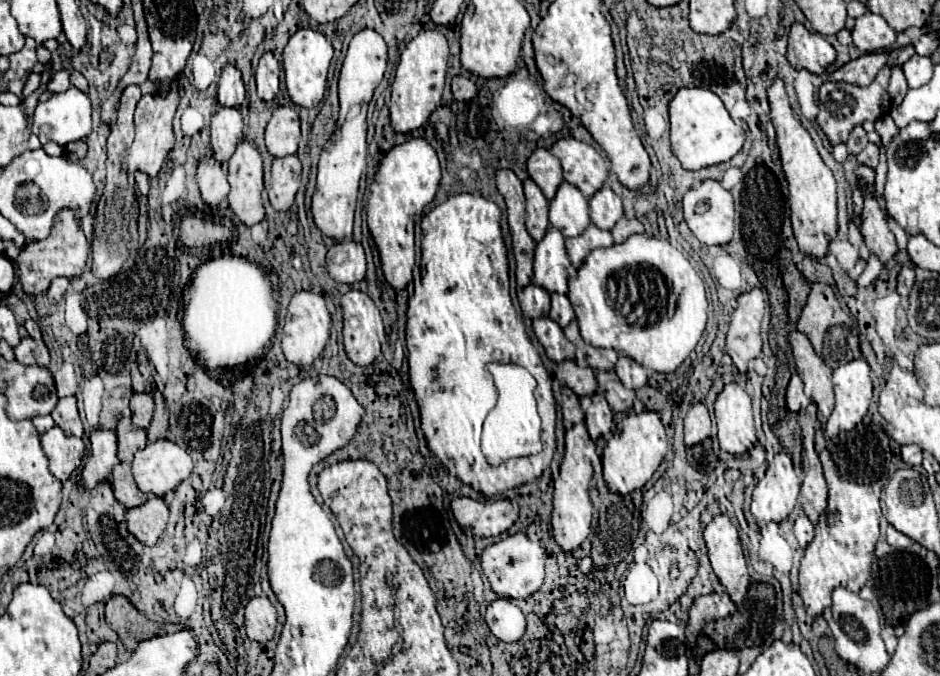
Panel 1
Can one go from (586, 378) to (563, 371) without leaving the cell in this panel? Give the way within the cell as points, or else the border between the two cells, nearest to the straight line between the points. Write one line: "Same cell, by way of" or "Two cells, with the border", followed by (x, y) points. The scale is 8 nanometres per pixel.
Same cell, by way of (583, 375)

